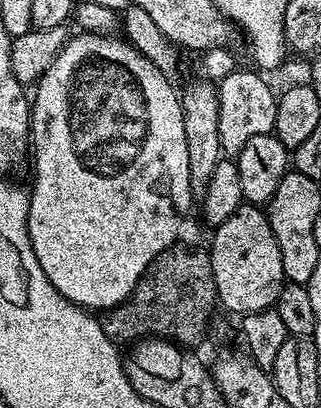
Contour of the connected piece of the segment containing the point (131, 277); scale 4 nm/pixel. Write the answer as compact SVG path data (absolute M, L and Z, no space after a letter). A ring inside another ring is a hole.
M88 33L74 34L67 42L64 49L55 57L55 61L51 61L51 69L47 69L47 73L43 73L43 77L38 79L35 84L35 90L31 95L31 155L33 151L33 167L37 172L33 175L33 191L28 192L29 196L29 236L31 237L31 245L35 249L35 257L39 257L39 265L43 269L43 273L47 273L47 281L51 281L51 285L55 287L60 295L65 297L67 301L71 301L76 307L84 307L90 313L108 312L110 309L118 307L124 302L136 287L136 283L143 277L148 266L155 261L155 257L167 250L169 246L178 242L181 231L181 222L185 219L185 214L189 211L189 203L194 202L191 193L191 181L189 180L189 170L187 169L187 137L183 134L183 109L181 108L181 97L178 88L173 88L169 84L170 76L166 72L160 71L155 64L147 61L147 57L143 57L143 53L139 53L132 43L121 37L113 35L91 35Z

